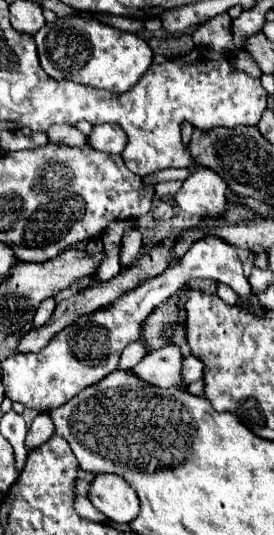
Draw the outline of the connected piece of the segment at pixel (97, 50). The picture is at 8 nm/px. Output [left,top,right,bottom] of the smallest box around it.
[34,17,152,91]

